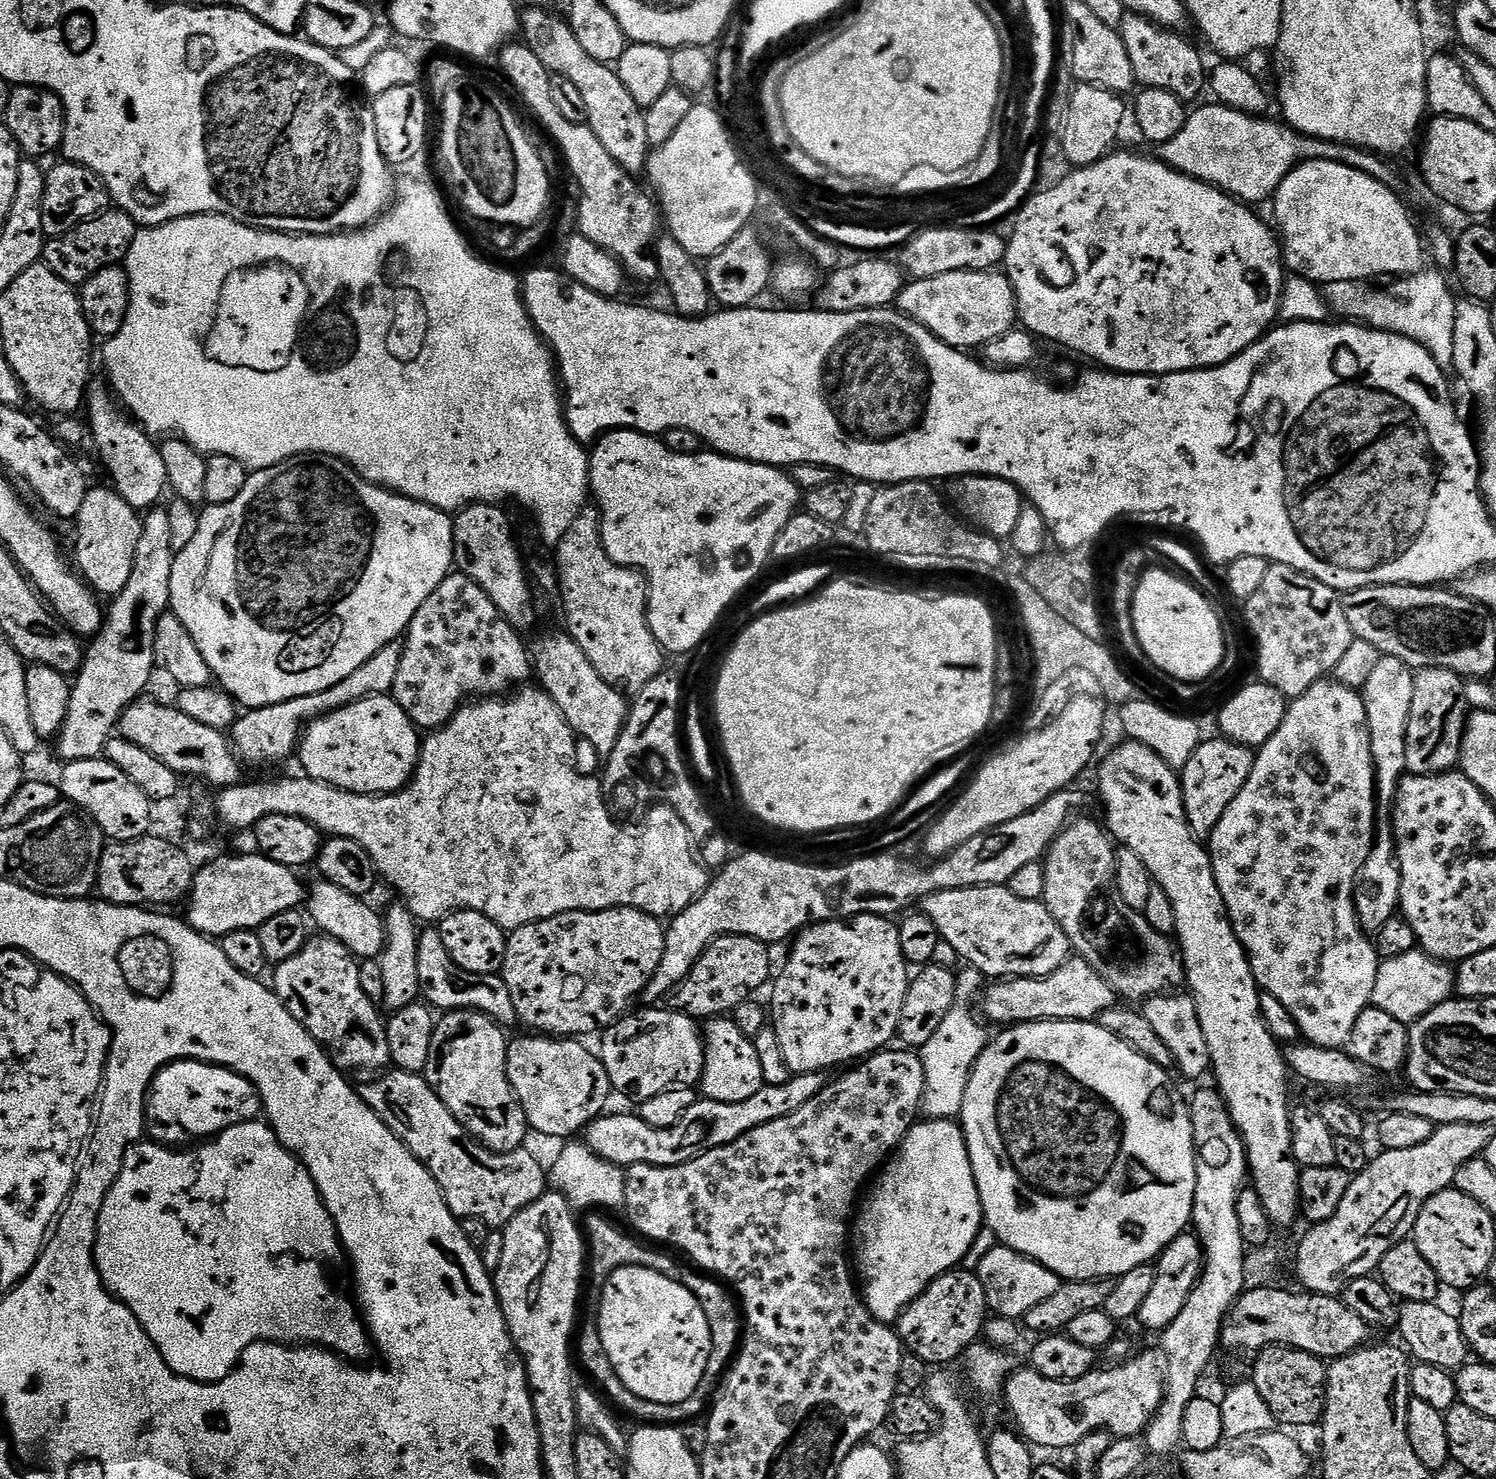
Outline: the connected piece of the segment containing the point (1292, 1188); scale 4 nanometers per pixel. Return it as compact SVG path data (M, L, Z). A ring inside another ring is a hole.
M1125 739L1123 743L1100 764L1100 796L1104 799L1104 812L1108 815L1106 827L1117 845L1134 850L1134 854L1146 862L1146 870L1150 870L1155 887L1162 889L1166 898L1174 902L1174 936L1184 959L1186 988L1196 1001L1202 1034L1206 1034L1206 1046L1210 1046L1211 1071L1214 1076L1216 1072L1215 1087L1228 1104L1228 1112L1240 1131L1244 1150L1248 1154L1250 1180L1258 1198L1262 1198L1262 1206L1266 1206L1266 1214L1277 1229L1288 1228L1300 1216L1298 1182L1301 1167L1292 1156L1292 1118L1288 1104L1290 1073L1284 1062L1284 1053L1260 1013L1261 989L1242 942L1238 942L1232 923L1228 921L1228 911L1214 878L1208 849L1186 818L1177 769L1171 768L1150 746L1140 741Z

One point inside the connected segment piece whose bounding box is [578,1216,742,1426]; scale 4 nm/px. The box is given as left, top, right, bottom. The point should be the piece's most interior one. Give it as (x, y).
(610, 1249)

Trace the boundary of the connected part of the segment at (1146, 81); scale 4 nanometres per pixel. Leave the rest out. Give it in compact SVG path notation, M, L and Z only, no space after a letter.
M1125 14L1118 29L1126 54L1130 54L1130 66L1134 66L1134 78L1140 88L1170 90L1179 100L1191 102L1206 88L1206 68L1200 52L1190 41L1176 30L1161 28L1145 16Z

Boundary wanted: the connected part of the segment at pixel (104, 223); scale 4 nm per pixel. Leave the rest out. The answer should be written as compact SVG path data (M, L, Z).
M112 206L99 216L92 216L89 220L82 221L69 232L45 239L42 260L48 269L58 274L58 278L62 278L67 284L79 286L85 284L94 274L98 274L98 270L127 261L128 251L137 231L136 220L130 218L130 214Z

